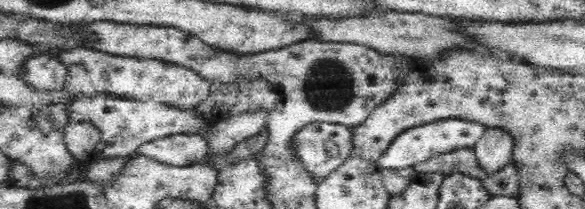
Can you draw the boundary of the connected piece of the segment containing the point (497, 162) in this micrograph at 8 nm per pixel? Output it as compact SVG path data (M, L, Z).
M486 129L483 136L474 144L479 164L488 172L500 171L513 163L512 137L500 129Z

